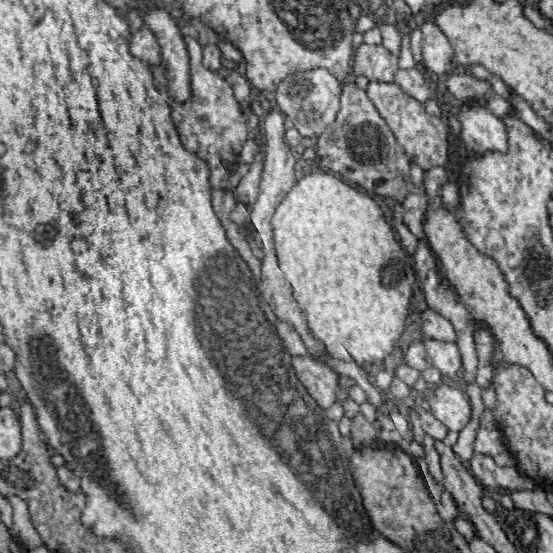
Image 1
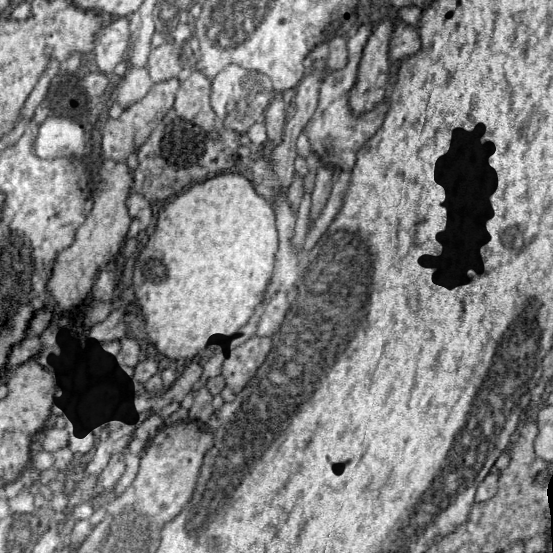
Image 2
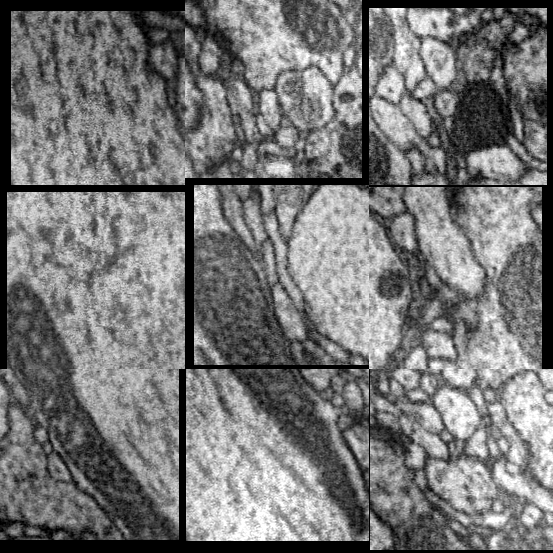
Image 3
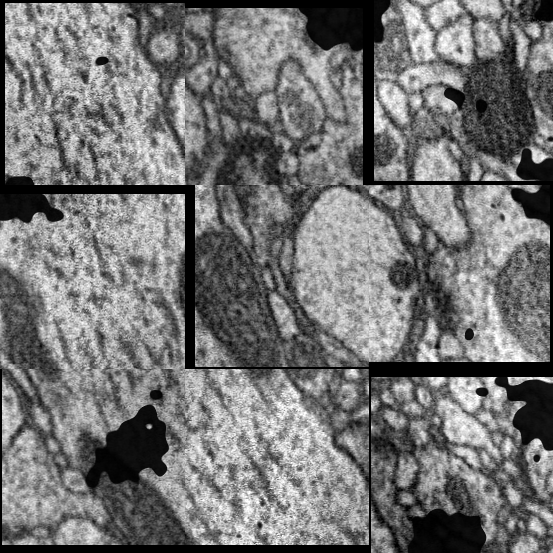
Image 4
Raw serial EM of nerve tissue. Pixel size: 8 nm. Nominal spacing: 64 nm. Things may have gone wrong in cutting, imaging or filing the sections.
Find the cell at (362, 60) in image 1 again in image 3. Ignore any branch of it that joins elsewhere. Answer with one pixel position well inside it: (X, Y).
(391, 87)

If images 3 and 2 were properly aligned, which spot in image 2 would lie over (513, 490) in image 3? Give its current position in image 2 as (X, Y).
(43, 482)

